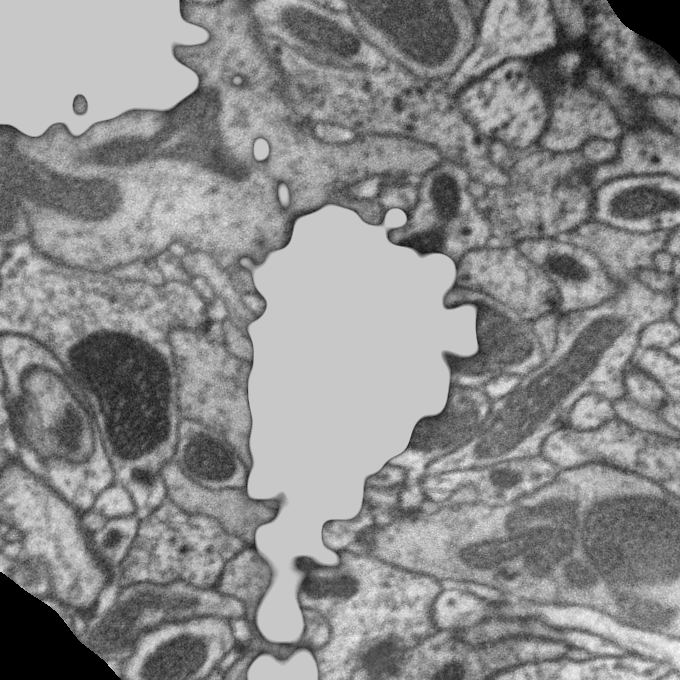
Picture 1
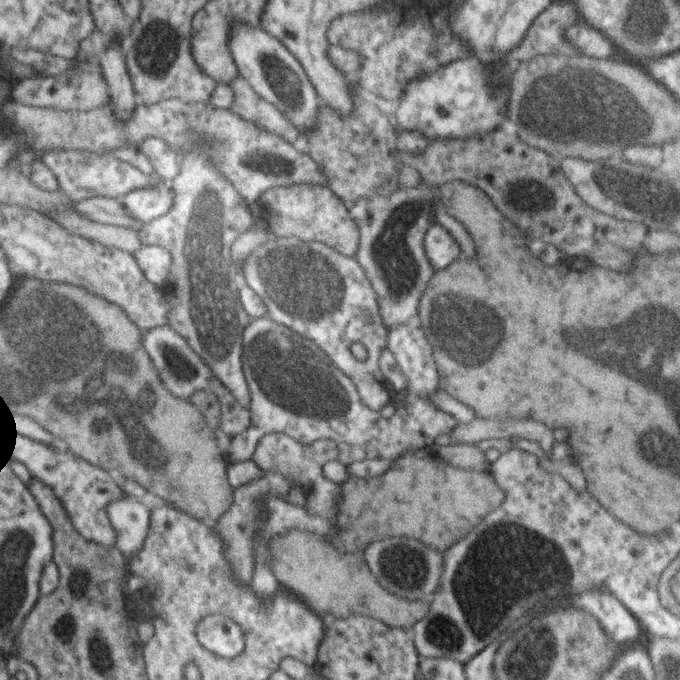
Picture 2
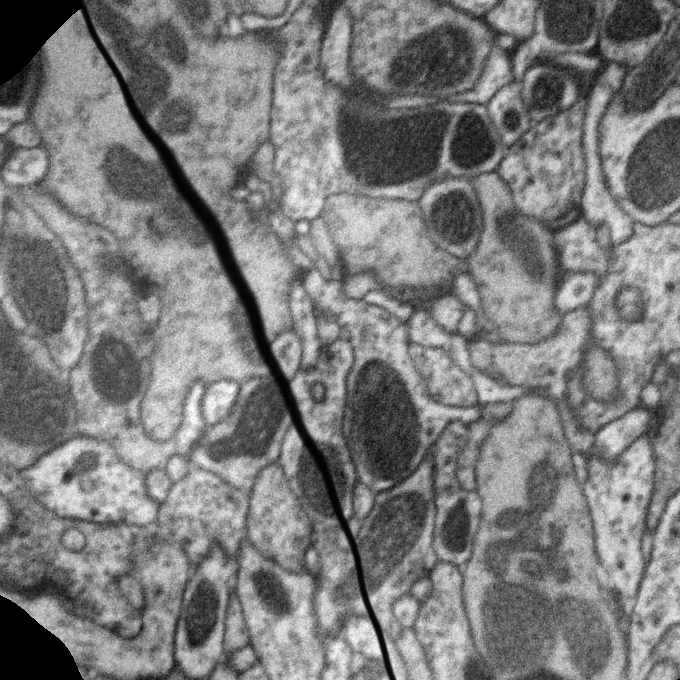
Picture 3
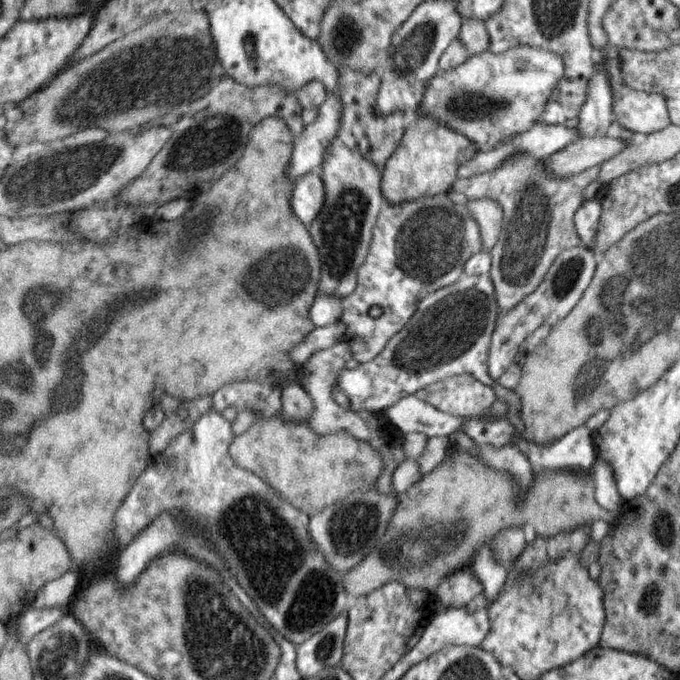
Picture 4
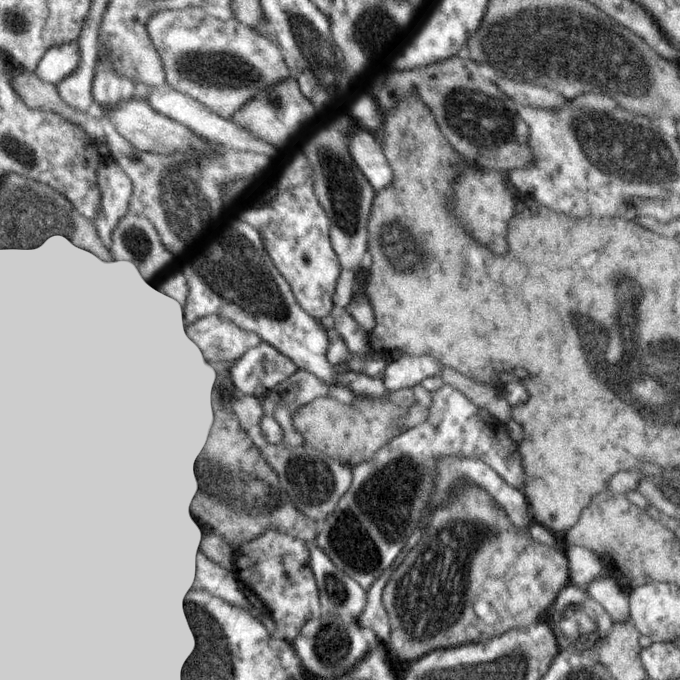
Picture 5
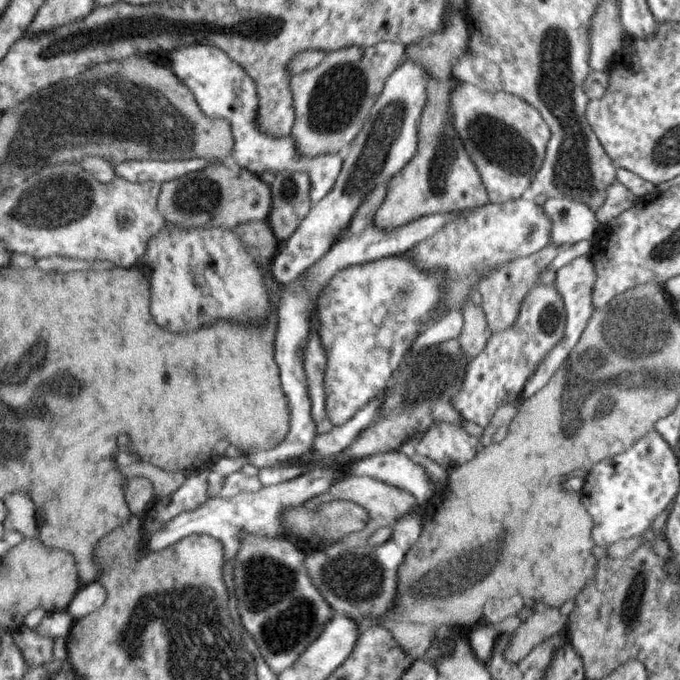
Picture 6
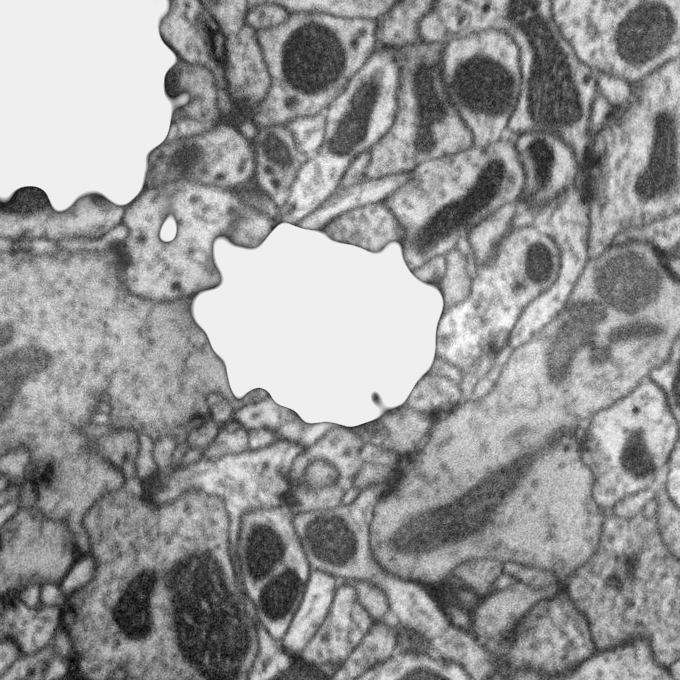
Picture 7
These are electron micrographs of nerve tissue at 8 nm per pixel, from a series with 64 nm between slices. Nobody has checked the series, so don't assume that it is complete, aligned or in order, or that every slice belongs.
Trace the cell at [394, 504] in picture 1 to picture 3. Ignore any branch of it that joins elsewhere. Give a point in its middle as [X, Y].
[542, 363]

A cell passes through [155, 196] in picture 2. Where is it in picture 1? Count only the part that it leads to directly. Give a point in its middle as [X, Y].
[643, 390]

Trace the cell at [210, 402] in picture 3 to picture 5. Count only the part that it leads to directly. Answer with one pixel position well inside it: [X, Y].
[365, 150]

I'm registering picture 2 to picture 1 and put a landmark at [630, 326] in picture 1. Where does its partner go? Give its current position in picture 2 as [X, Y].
[192, 170]

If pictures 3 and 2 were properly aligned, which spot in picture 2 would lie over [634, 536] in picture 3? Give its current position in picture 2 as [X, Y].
[46, 481]

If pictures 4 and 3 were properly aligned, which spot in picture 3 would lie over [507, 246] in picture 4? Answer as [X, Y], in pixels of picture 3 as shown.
[376, 522]

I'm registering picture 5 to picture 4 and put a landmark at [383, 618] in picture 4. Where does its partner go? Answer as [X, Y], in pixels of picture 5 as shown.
[277, 562]

